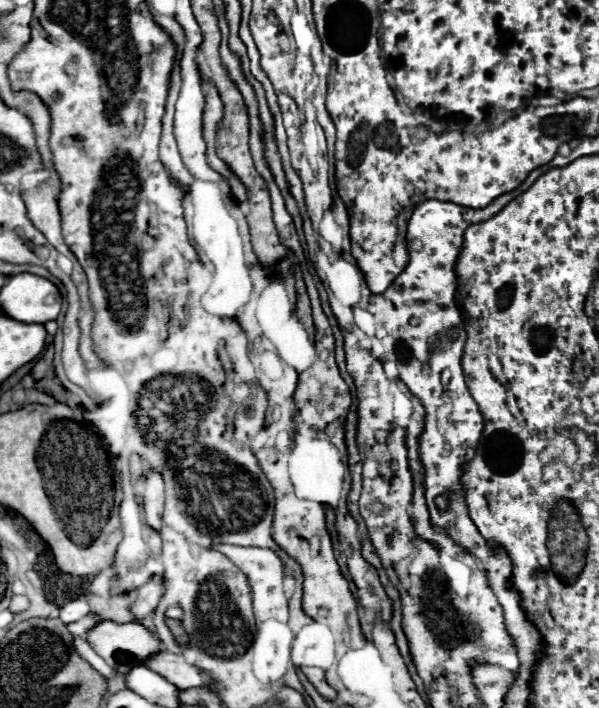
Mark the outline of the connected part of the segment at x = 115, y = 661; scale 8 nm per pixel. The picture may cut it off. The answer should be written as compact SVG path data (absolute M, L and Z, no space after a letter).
M110 620L100 622L96 628L92 628L88 632L88 644L94 648L94 652L98 656L102 656L108 666L112 666L116 672L120 674L128 674L130 668L134 666L144 666L152 656L162 652L160 640L140 622L128 622L128 624L116 624Z

